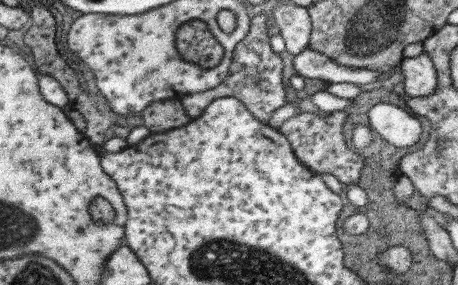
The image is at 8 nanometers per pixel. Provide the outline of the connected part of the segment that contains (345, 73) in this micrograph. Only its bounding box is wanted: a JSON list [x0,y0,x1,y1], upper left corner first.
[293,47,383,85]

